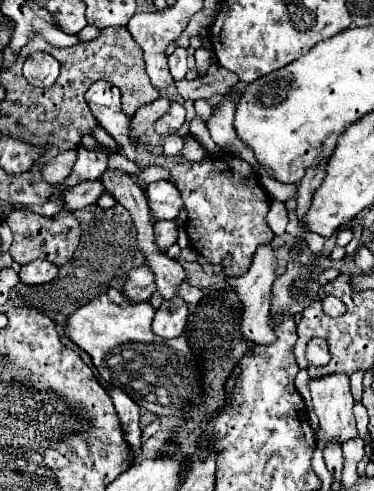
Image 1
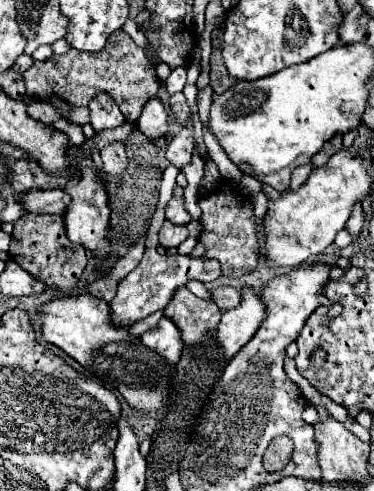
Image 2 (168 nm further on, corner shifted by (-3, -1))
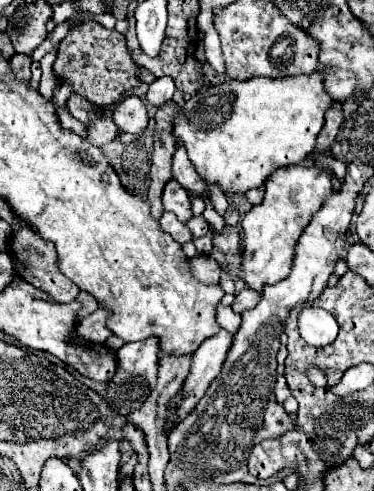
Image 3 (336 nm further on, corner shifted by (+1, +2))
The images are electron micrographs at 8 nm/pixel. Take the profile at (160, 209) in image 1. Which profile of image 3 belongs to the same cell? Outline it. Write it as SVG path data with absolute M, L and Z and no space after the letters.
M171 180L165 190L163 190L163 206L167 212L173 212L181 222L187 222L189 218L193 218L191 212L191 196L187 190L181 188L181 184L177 184L177 180Z

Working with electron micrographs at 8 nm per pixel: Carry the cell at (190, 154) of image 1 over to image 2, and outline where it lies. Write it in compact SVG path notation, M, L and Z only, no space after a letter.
M169 165L165 171L163 171L163 183L159 187L159 203L157 203L157 209L149 221L149 231L147 231L147 237L145 237L145 255L141 259L141 263L137 265L137 269L133 269L123 281L119 281L119 289L117 289L117 295L115 299L111 301L111 319L113 323L117 325L127 325L127 323L135 323L159 309L163 309L169 299L173 297L175 289L185 285L187 281L191 279L197 279L197 281L203 281L203 283L211 283L215 281L219 275L221 275L221 265L217 263L217 259L191 259L190 255L176 254L171 255L159 255L157 253L157 233L165 221L165 207L173 195L173 185L175 185L175 177L177 177L179 169Z

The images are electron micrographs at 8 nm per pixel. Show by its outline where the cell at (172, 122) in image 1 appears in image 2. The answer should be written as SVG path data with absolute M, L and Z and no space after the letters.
M151 99L145 105L141 117L137 119L139 131L143 131L151 141L165 137L169 131L169 123L171 123L171 115L159 99Z

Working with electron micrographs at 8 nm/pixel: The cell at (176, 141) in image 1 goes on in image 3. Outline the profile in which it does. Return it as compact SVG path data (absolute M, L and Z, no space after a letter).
M177 146L175 156L173 156L173 178L187 190L193 192L195 196L205 196L209 194L209 186L197 176L193 164L187 158L187 152L183 146Z

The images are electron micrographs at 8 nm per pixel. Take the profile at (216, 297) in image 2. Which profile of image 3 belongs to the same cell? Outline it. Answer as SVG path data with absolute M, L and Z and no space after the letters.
M245 288L245 290L241 290L241 292L235 296L235 302L233 302L233 306L231 306L231 308L233 308L237 314L241 314L241 312L245 312L245 310L255 308L259 300L261 300L261 296L259 296L259 294L255 294L253 290Z

